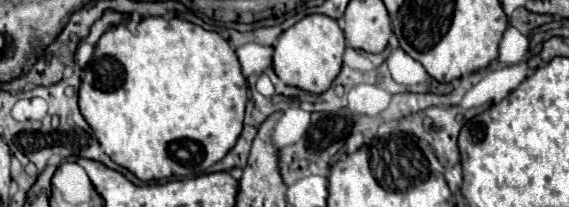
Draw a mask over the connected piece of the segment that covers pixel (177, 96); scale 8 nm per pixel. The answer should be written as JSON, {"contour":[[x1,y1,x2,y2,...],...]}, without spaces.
{"contour":[[146,16,138,22,138,26,134,30,128,30,128,24,122,22,114,28,110,28,108,32,104,32,94,48,94,56,90,60,90,64,86,68,82,68,82,82,80,82,80,90,78,90,78,104,80,104,80,112,84,116,84,120,90,124,90,128,94,130,96,140,100,142,102,150,120,166,128,168,136,178,140,180,162,180,162,178,170,178,170,176,200,176,204,174,212,164,216,164,218,160,222,160,232,146,236,144,240,132,242,132,242,120,244,120,244,106,248,102,248,84,246,78,240,70,240,62,236,58,234,48,218,34,218,32,210,32,204,30,202,26,196,26,188,20,180,20,180,18,172,18,172,20,164,20,162,16]]}

